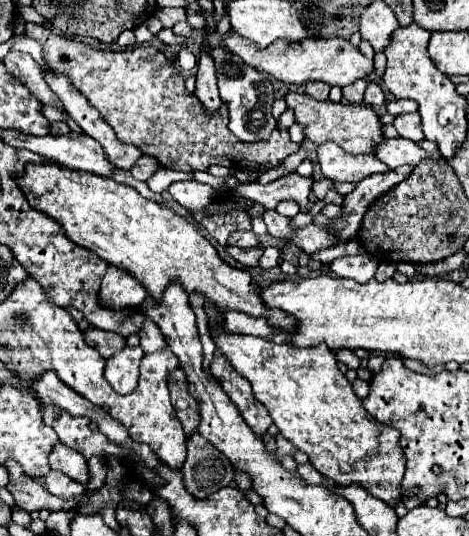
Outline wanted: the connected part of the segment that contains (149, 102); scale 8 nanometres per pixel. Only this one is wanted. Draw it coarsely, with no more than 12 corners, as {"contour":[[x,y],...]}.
{"contour":[[35,22],[45,66],[165,168],[265,172],[287,130],[235,140],[153,46],[95,50]]}

